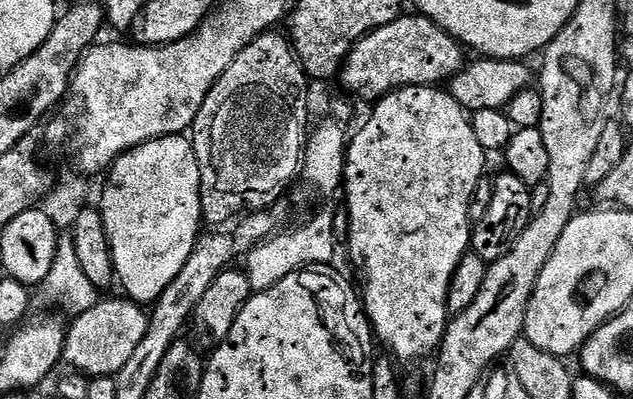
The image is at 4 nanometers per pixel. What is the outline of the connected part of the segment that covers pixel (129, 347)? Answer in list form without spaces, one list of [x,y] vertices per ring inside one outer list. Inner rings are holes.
[[[129,298],[106,299],[95,302],[94,307],[73,316],[66,333],[66,344],[62,350],[62,363],[79,375],[95,379],[106,376],[116,377],[127,365],[136,347],[144,340],[148,324],[146,315],[139,304]]]

